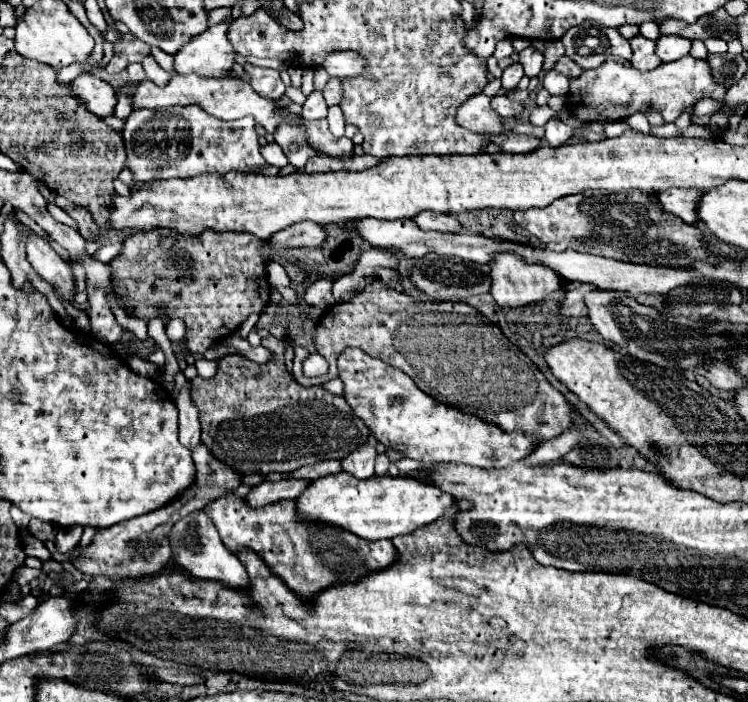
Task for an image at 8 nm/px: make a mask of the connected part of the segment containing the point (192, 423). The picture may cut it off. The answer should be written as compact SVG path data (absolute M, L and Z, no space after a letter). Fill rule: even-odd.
M188 383L176 397L176 407L180 413L180 443L188 449L196 449L200 443L200 423L198 409L194 409L188 393Z

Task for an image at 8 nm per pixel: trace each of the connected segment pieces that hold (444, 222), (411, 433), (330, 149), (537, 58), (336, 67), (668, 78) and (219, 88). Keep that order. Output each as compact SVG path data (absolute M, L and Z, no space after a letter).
M422 211L414 217L414 223L420 229L432 229L432 231L442 231L442 233L460 233L460 223L456 221L456 217L446 215L446 213Z
M346 347L340 353L338 373L344 383L344 399L354 415L366 423L370 433L386 449L394 449L408 459L428 465L464 463L494 469L524 459L538 445L534 437L526 437L524 433L502 433L502 429L494 429L494 425L484 425L484 421L466 417L466 413L438 403L420 391L406 373L376 357L368 357L358 347Z
M326 119L318 121L306 121L306 139L312 149L328 153L328 155L352 155L354 143L348 137L336 139L330 129Z
M526 47L524 51L520 51L520 65L524 67L524 73L528 77L536 77L542 73L542 61L544 61L544 55L538 53L534 47Z
M338 51L338 53L330 53L322 63L322 67L332 77L338 77L338 79L344 79L346 75L358 77L358 75L364 75L366 71L366 59L354 51Z
M608 55L606 61L598 67L598 69L590 69L590 71L582 71L582 75L578 79L570 81L570 93L566 95L566 109L570 109L578 119L582 121L618 121L624 119L636 111L646 111L648 105L654 105L664 121L674 121L680 113L684 113L686 109L690 109L694 103L698 103L700 99L714 99L714 101L724 101L726 95L726 85L718 83L712 75L712 69L708 65L708 61L704 59L694 59L692 55L686 55L678 61L672 63L662 63L652 71L638 71L630 65L630 61L624 61L622 57L612 57Z
M174 75L166 87L158 87L152 81L140 81L134 85L132 93L132 107L134 109L160 109L166 105L200 105L206 113L218 117L218 119L242 119L246 115L252 115L256 123L260 123L268 133L274 133L280 123L296 123L298 117L290 113L278 115L278 107L272 99L260 97L248 83L242 83L234 77L222 77L222 79L210 79L210 77L194 77L194 75Z

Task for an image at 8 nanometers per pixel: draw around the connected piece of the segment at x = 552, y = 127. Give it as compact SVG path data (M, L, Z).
M552 117L552 119L544 125L544 129L546 129L544 139L548 141L550 147L558 147L558 145L566 143L568 139L572 139L572 135L574 135L574 129L572 129L572 127L564 127L556 117Z

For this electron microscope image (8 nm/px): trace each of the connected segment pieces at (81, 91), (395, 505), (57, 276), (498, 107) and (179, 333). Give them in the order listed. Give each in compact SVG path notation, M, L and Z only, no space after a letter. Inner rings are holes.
M80 75L70 83L70 89L86 109L98 117L108 117L114 113L116 97L114 87L96 75Z
M348 473L326 475L310 481L302 495L294 501L296 513L302 521L320 521L368 541L412 533L414 529L440 519L446 509L454 507L454 499L448 493L442 493L438 487L414 477L374 475L368 479L356 479Z
M28 231L26 237L26 251L28 251L28 261L30 265L46 279L50 281L60 295L66 301L72 301L74 295L74 281L72 281L72 269L68 263L62 261L62 257L36 233Z
M504 95L502 97L492 97L490 105L500 117L512 117L512 115L518 115L522 111L522 103L514 103Z
M172 319L172 321L168 323L168 327L166 327L166 335L168 335L168 339L170 339L172 343L180 341L180 339L184 337L184 331L186 331L186 327L184 327L184 321L182 321L182 319Z

